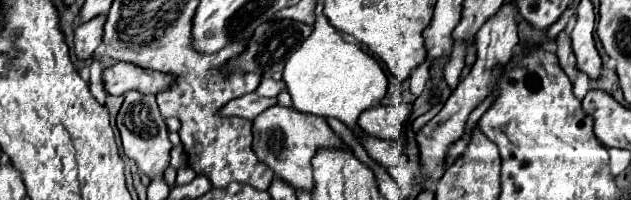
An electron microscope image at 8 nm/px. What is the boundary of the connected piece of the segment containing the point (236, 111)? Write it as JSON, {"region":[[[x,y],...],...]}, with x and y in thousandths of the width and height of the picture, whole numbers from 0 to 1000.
{"region":[[[399,460],[399,470],[390,470],[390,480],[380,480],[380,490],[368,500],[368,520],[352,540],[352,570],[403,600],[409,570],[415,570],[422,540],[428,540],[434,520],[441,520],[437,490],[415,490],[406,460]]]}

